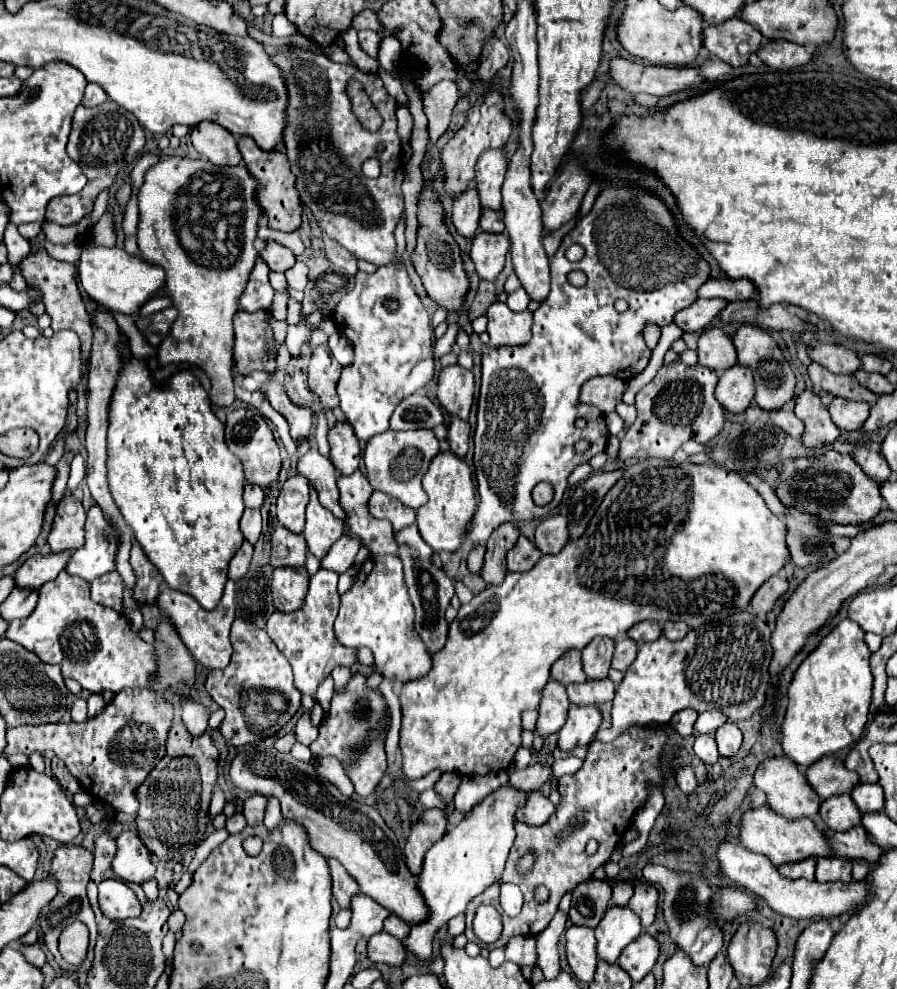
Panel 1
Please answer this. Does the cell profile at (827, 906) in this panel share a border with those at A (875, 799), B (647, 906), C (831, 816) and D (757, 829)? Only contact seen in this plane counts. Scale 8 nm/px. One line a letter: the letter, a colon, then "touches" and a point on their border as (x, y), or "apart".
A: apart
B: apart
C: apart
D: touches (759, 853)

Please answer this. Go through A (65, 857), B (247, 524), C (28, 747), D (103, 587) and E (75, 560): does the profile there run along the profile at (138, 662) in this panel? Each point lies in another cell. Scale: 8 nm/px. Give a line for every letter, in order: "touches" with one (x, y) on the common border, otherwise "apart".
A: apart
B: apart
C: touches (131, 687)
D: touches (100, 603)
E: touches (77, 575)

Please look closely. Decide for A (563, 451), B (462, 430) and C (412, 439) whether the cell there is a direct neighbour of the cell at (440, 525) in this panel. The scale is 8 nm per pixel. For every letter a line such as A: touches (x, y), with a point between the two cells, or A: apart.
A: touches (475, 508)
B: touches (456, 455)
C: touches (421, 482)

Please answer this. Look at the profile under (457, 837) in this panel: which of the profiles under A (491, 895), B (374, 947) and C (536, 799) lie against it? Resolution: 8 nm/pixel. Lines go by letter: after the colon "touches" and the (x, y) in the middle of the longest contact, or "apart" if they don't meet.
A: touches (479, 894)
B: touches (405, 949)
C: touches (522, 807)

